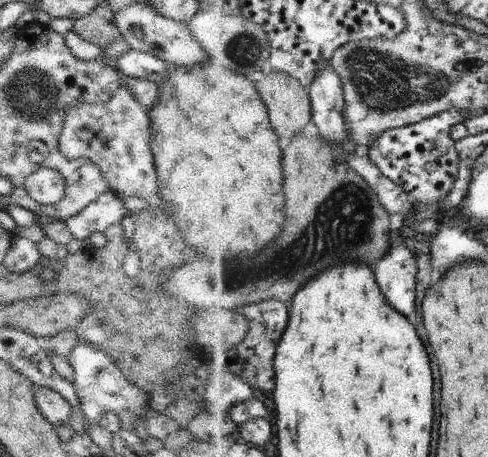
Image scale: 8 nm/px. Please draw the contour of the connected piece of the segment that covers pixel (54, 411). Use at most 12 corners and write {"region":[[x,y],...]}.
{"region":[[37,387],[35,403],[55,428],[71,422],[70,404],[54,390]]}

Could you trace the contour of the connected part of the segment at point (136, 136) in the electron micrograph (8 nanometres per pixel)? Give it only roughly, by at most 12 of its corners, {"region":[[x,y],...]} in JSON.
{"region":[[123,80],[66,109],[69,160],[98,164],[120,199],[158,194],[149,110]]}

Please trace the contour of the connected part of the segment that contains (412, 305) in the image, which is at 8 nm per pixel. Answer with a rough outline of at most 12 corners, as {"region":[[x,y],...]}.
{"region":[[399,226],[390,252],[377,261],[378,282],[390,304],[418,312],[420,256],[405,245]]}

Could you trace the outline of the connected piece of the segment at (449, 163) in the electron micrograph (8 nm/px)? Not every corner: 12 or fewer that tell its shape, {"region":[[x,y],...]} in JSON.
{"region":[[451,110],[378,136],[366,154],[418,208],[452,194]]}

